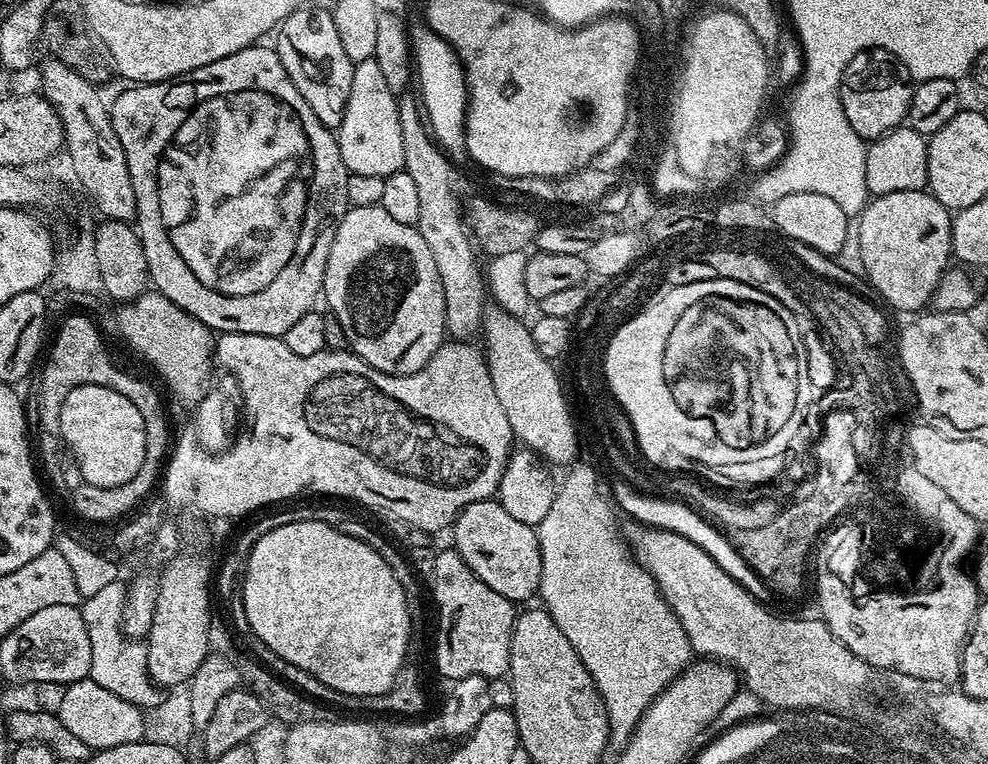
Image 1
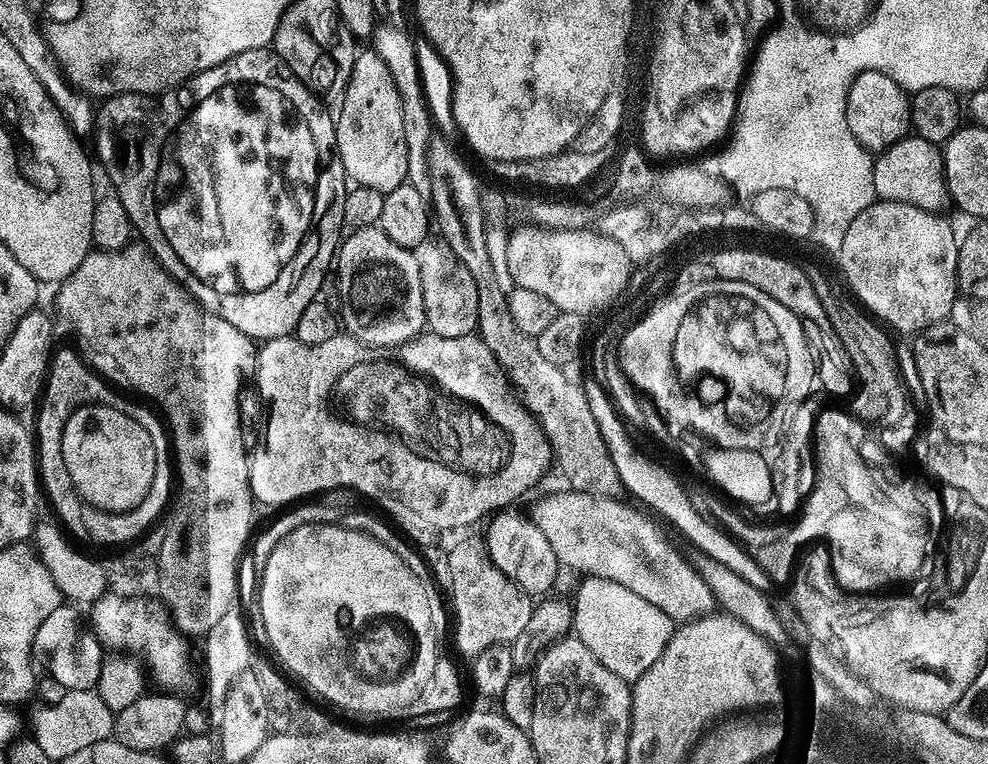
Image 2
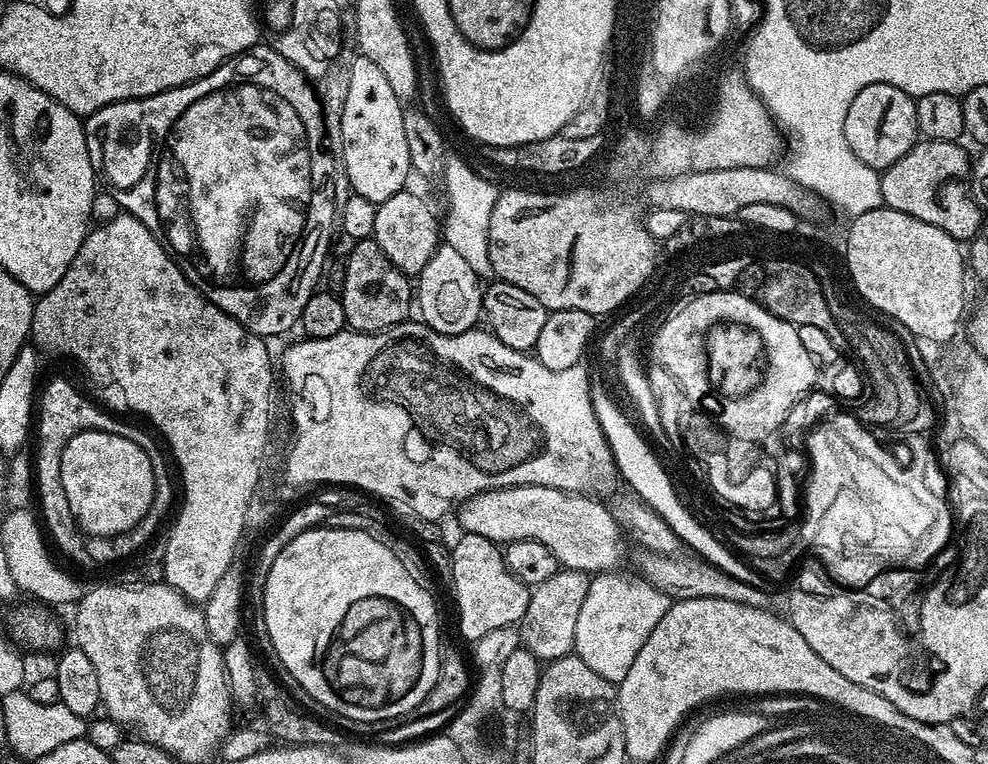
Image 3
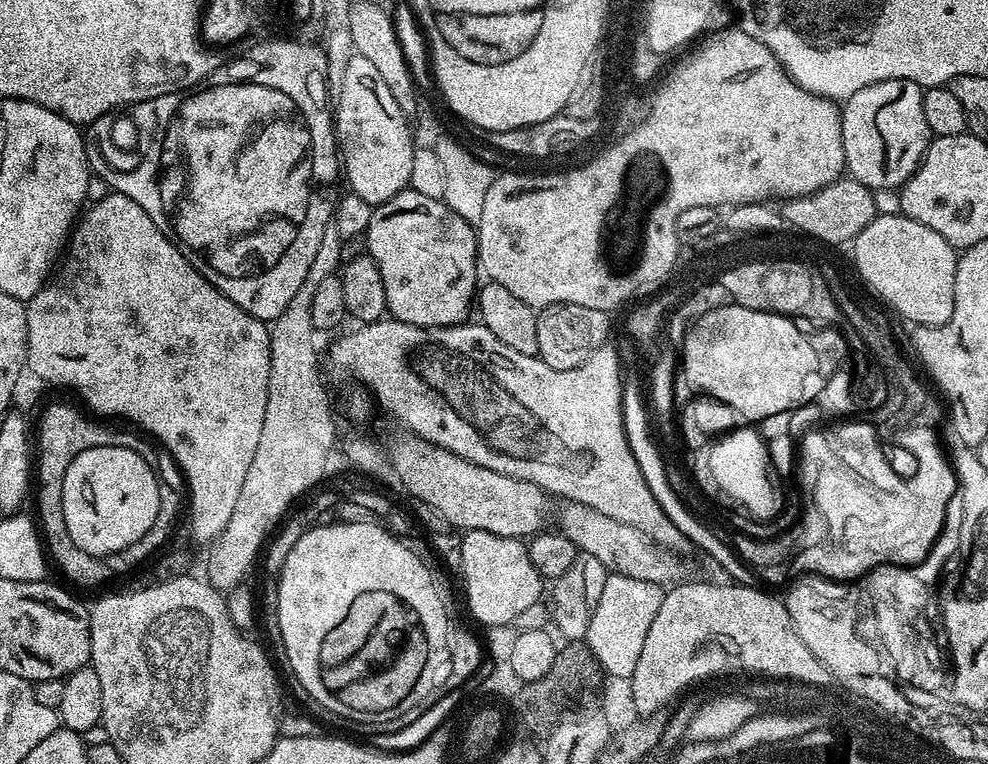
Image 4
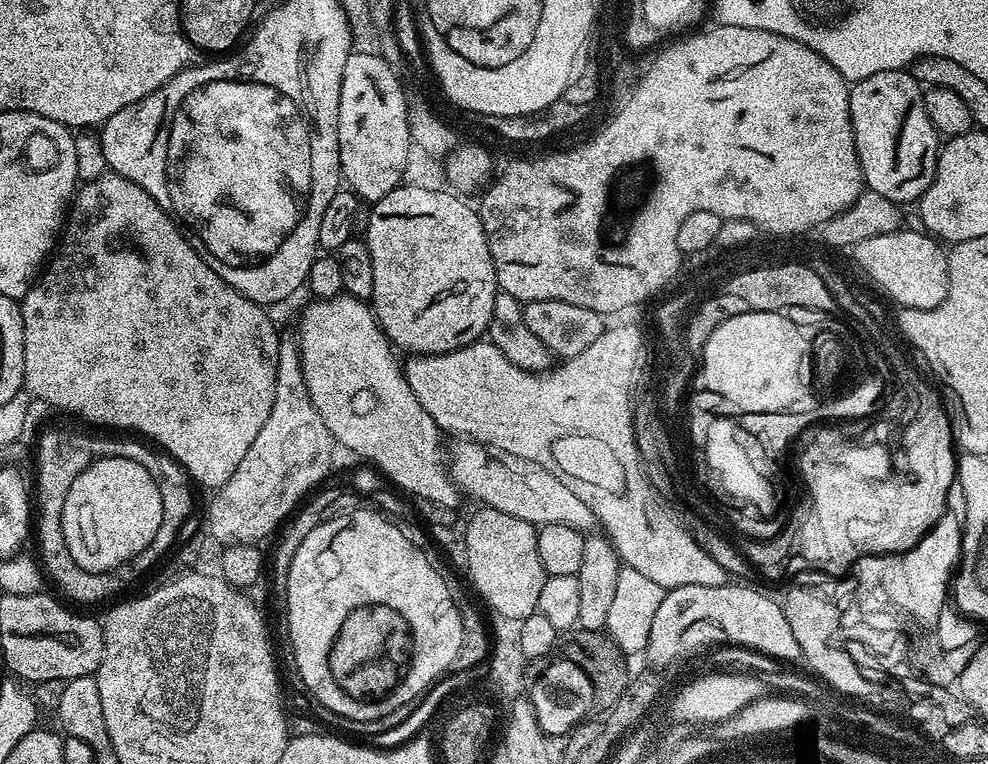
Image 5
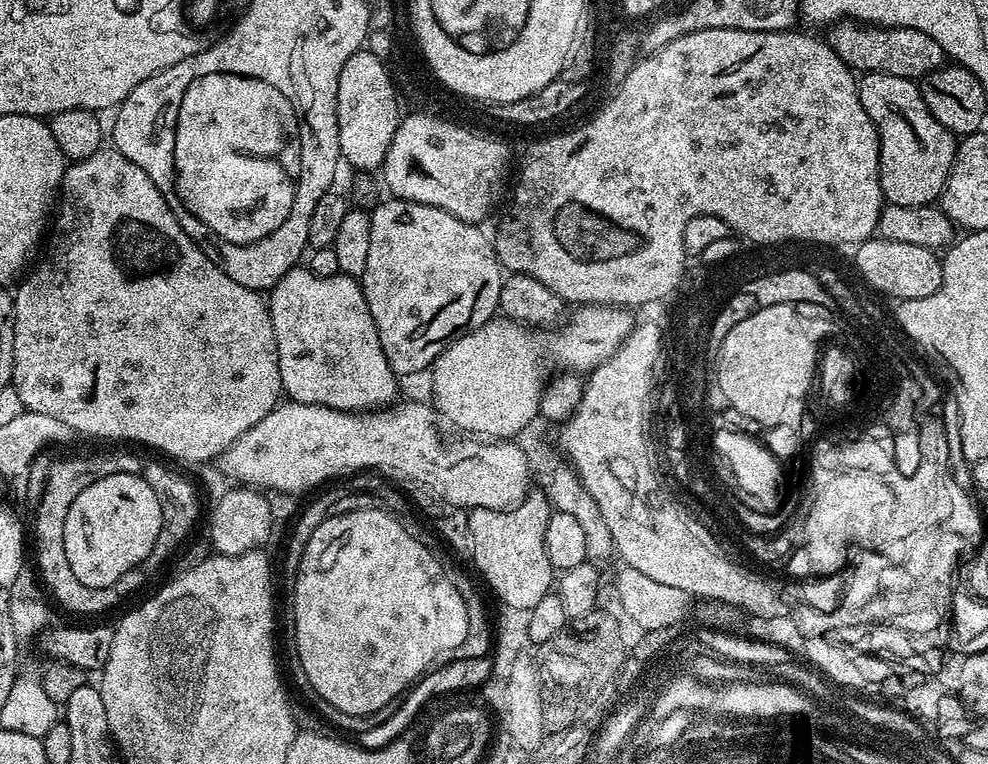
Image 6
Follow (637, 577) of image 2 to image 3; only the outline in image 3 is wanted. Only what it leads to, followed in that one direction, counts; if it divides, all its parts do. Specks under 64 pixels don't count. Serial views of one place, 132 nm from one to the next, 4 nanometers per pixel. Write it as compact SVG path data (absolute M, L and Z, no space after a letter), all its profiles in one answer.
M519 484L513 488L491 488L489 492L479 492L477 496L459 505L458 515L465 532L473 532L482 538L492 540L498 546L507 546L516 540L542 542L546 550L554 554L557 565L565 569L587 572L589 574L608 574L620 564L624 556L625 537L609 512L609 505L599 504L596 498L578 492L563 492L557 488Z

